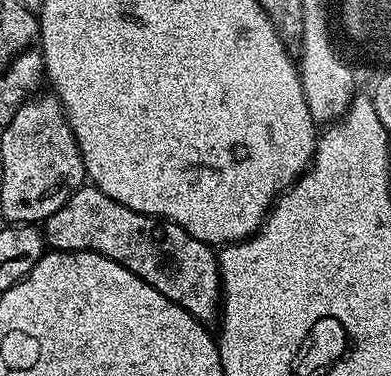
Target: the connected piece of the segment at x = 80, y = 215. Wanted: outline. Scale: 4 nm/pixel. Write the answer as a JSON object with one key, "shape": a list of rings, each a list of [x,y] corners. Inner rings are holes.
{"shape":[[[89,183],[73,193],[59,211],[45,218],[43,232],[50,250],[97,253],[127,267],[127,271],[167,295],[167,299],[186,309],[198,321],[209,323],[212,317],[214,320],[215,306],[223,297],[218,254],[174,221],[137,213]]]}

